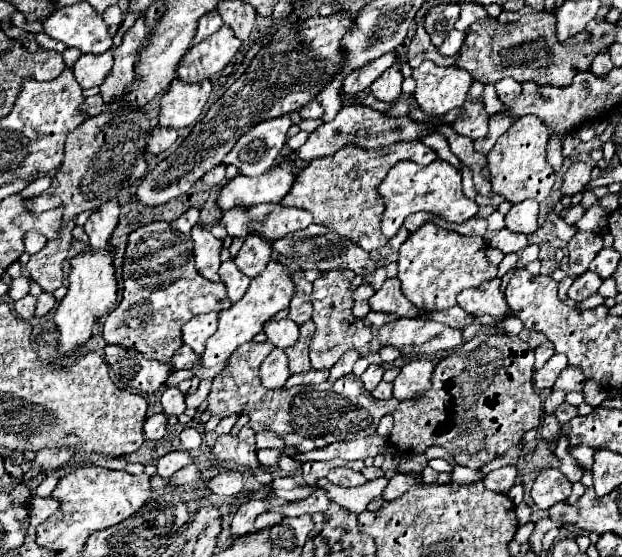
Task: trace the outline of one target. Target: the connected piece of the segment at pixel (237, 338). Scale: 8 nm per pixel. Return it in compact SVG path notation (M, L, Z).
M269 262L269 266L259 274L257 278L251 280L245 296L235 302L231 308L219 312L219 326L217 332L205 342L205 352L201 354L201 366L215 366L225 362L241 344L253 340L255 334L263 330L263 324L273 318L279 310L289 306L289 300L293 296L295 286L291 284L291 276L287 276L287 268L281 268L279 262Z

